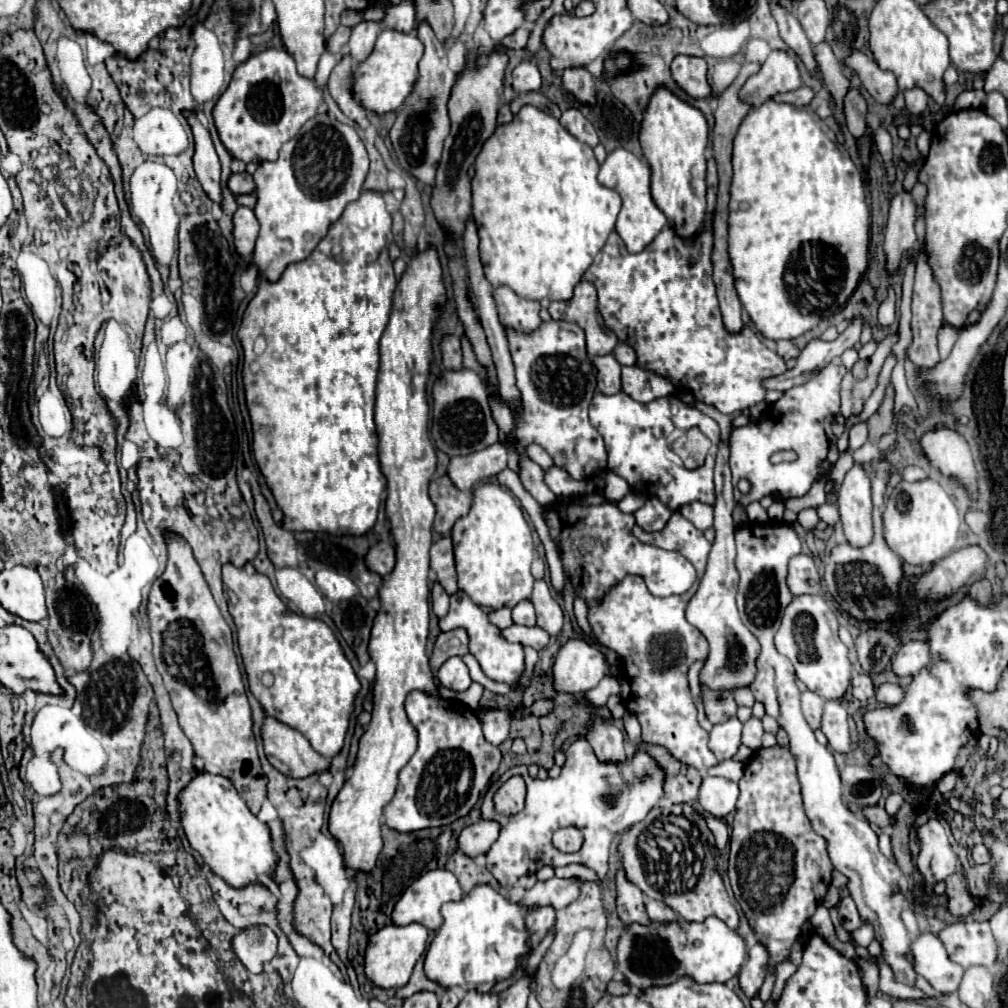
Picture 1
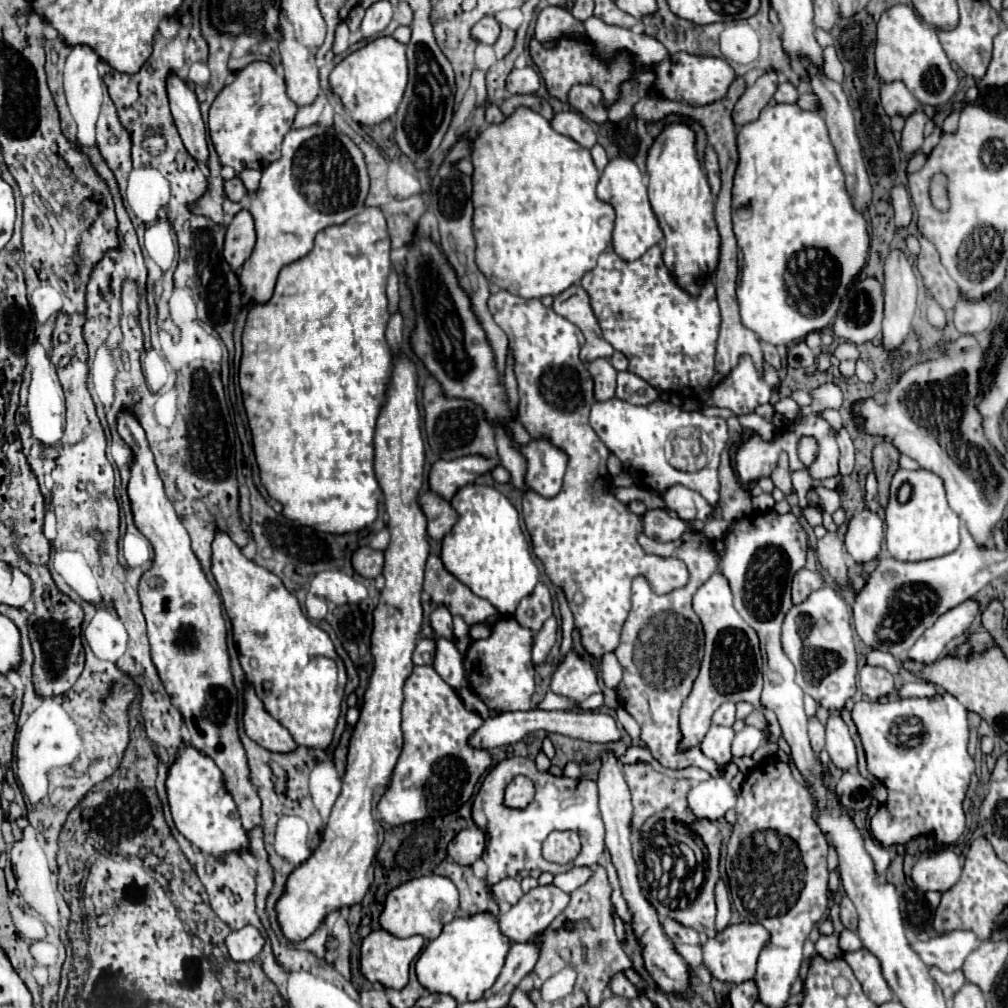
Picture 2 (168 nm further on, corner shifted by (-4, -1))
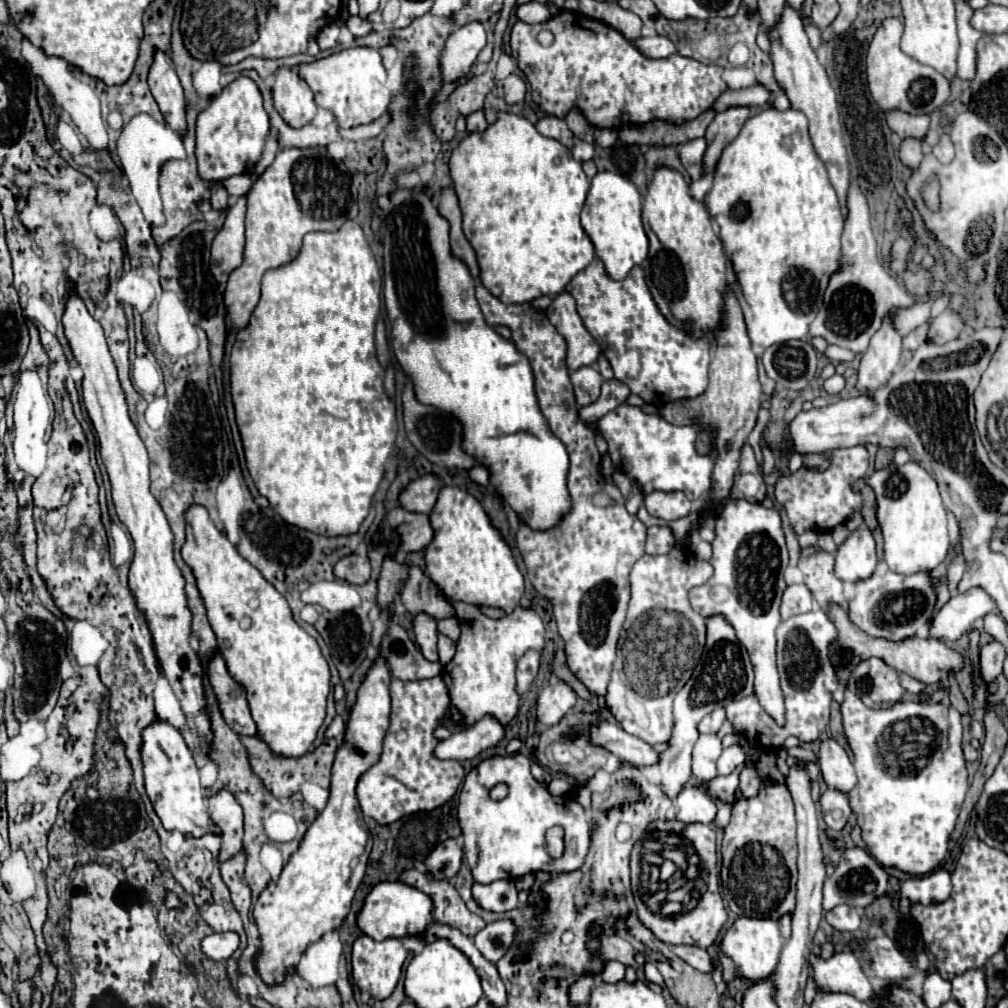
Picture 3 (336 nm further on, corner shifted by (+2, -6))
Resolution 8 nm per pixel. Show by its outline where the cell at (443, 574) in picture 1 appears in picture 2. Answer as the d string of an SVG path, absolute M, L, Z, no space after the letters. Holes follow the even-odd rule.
M430 556L426 562L424 590L432 596L434 604L444 604L454 616L462 616L468 624L484 622L488 616L496 614L496 608L488 600L476 596L444 568L440 556Z

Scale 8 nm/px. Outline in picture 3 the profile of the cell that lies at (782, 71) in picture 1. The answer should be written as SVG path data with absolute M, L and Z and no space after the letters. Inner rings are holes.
M732 107L728 111L716 113L714 121L708 125L706 129L706 155L704 155L704 163L702 163L702 175L710 173L716 165L716 161L722 155L722 149L740 133L742 125L746 123L750 115L748 107Z

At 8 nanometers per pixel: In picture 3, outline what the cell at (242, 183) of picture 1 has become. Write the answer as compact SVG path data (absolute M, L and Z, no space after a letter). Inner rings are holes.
M222 183L210 185L210 205L214 211L224 211L228 207L228 193L222 187Z

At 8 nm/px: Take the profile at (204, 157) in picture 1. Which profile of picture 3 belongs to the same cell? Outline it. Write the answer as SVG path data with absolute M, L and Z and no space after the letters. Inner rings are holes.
M156 49L154 53L154 61L148 73L148 85L164 119L182 137L182 131L186 131L186 117L184 117L186 103L184 103L182 85L178 81L170 57L160 49Z

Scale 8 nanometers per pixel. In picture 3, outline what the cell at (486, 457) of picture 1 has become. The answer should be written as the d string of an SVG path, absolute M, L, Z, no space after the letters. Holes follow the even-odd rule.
M422 475L404 487L404 491L398 497L398 503L402 509L406 509L410 513L428 515L436 503L440 487L442 485L434 475Z

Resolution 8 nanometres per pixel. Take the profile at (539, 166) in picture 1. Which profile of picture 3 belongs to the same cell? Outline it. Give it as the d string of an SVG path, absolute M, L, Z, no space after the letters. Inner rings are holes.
M498 113L498 119L492 125L488 125L486 131L482 131L482 133L470 133L468 137L464 137L460 141L460 145L452 151L452 157L450 157L448 167L450 167L452 187L454 187L456 195L458 195L458 203L460 203L462 215L464 215L464 225L462 225L464 227L464 235L470 241L470 245L474 247L476 257L478 257L480 281L502 303L526 303L526 301L532 301L532 299L542 297L542 295L558 295L558 293L564 291L566 283L578 271L582 271L582 267L588 267L590 261L594 259L594 245L588 239L588 235L584 233L584 229L580 227L580 211L582 211L582 205L586 201L590 179L582 171L582 163L580 161L574 161L572 155L570 155L570 151L562 143L558 143L556 139L542 137L528 119L518 117L514 113Z

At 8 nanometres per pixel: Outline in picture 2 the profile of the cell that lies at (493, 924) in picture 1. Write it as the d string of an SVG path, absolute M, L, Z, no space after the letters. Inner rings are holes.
M492 912L458 916L448 922L442 934L424 948L416 962L416 976L428 992L452 994L456 1002L480 1000L482 994L492 988L500 976L510 946L510 938L500 932L498 918Z

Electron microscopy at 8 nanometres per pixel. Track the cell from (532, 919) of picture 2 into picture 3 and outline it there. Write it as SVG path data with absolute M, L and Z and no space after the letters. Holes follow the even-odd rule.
M494 921L488 923L476 937L474 945L478 951L492 963L496 963L514 941L514 923L512 921Z

